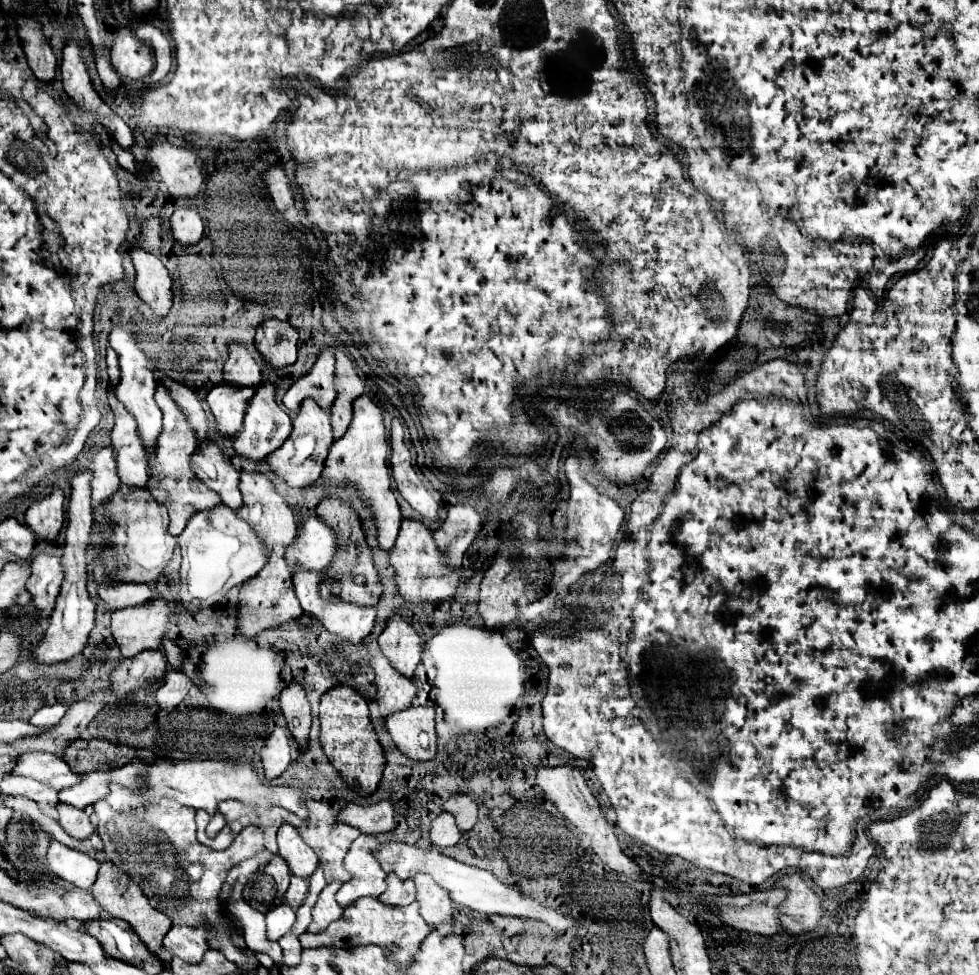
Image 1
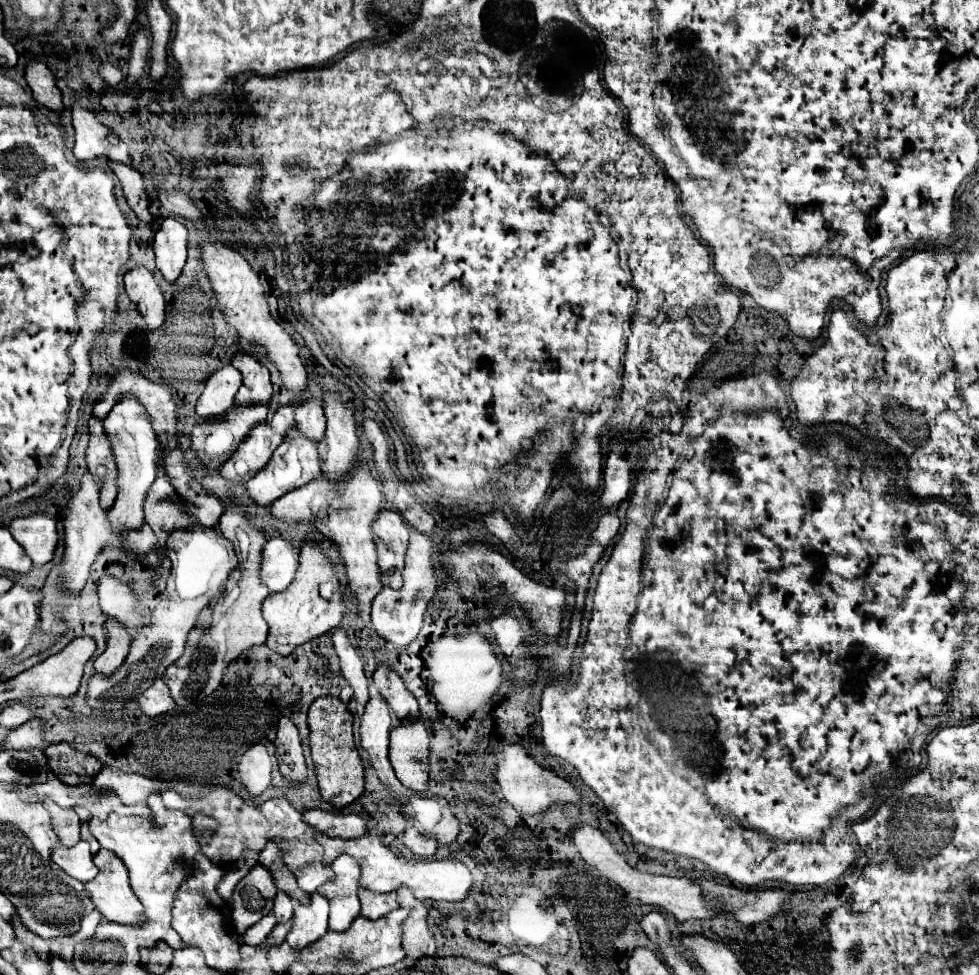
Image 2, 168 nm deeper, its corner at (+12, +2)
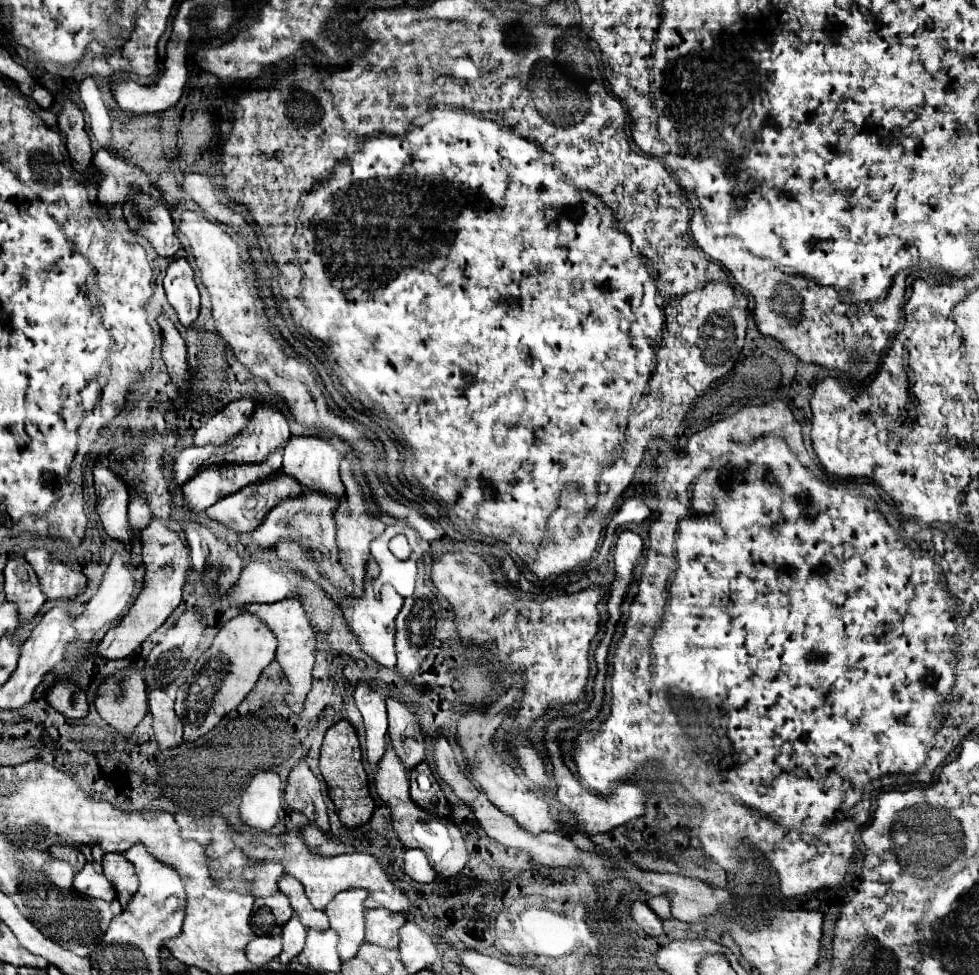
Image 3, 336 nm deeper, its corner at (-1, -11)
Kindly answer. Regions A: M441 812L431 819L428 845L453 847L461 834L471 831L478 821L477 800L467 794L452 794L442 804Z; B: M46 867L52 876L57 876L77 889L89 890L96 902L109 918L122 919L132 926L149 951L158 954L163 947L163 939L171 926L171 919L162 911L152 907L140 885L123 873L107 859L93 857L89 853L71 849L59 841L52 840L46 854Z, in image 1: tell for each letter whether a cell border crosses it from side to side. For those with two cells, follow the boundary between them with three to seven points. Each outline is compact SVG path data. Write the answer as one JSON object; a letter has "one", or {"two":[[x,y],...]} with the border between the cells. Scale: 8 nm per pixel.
{"A":{"two":[[442,811],[448,812],[454,818],[455,825],[461,833]]},"B":{"two":[[102,859],[96,875],[90,890]]}}

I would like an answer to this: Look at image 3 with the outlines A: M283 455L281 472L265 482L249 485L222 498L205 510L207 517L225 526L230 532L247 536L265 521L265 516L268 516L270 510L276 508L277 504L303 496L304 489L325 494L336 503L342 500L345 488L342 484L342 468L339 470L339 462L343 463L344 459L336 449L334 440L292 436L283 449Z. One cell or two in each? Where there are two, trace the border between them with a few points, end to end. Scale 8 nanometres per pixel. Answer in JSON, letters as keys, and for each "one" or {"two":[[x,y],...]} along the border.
{"A":{"two":[[282,471],[293,480],[304,488]]}}

